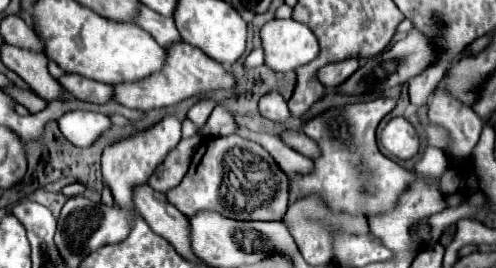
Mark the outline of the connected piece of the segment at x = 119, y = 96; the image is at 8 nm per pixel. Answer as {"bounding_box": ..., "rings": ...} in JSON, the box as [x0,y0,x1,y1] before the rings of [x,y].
{"bounding_box":[112,42,234,110],"rings":[[[174,42],[170,46],[166,46],[166,62],[162,66],[162,70],[158,70],[156,74],[150,74],[146,78],[140,78],[136,82],[122,82],[122,84],[114,84],[114,98],[112,102],[124,106],[124,108],[132,108],[132,110],[152,110],[154,106],[172,106],[178,104],[194,94],[200,92],[210,92],[210,90],[228,90],[234,88],[234,78],[228,70],[224,70],[222,64],[210,60],[202,50],[186,44],[186,42]]]}

